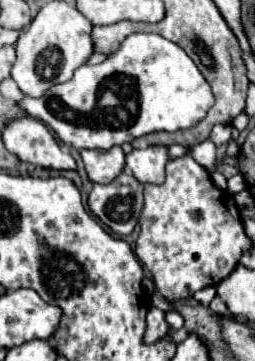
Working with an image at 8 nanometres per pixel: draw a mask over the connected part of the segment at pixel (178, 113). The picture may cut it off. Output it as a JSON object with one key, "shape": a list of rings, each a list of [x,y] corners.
{"shape":[[[132,34],[102,64],[80,66],[70,82],[52,86],[42,98],[26,96],[20,106],[78,150],[110,150],[150,132],[192,128],[212,104],[208,82],[178,44],[158,34]]]}

